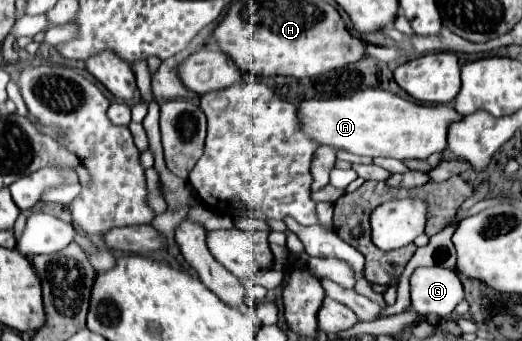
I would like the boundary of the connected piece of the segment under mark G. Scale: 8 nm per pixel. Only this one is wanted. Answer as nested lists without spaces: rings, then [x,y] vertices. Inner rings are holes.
[[[418,267],[410,277],[412,309],[422,315],[436,313],[444,317],[452,313],[462,299],[464,289],[460,277],[452,269]]]

